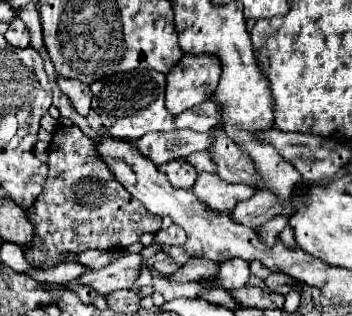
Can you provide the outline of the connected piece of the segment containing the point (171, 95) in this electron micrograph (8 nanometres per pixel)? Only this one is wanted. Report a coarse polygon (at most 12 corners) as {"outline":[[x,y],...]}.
{"outline":[[184,54],[166,76],[172,116],[202,104],[218,84],[214,56]]}

